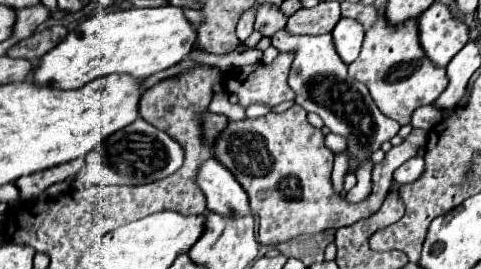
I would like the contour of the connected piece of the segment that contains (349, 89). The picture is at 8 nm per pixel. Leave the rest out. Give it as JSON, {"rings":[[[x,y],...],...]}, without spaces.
{"rings":[[[278,31],[272,35],[272,45],[278,47],[278,51],[294,51],[294,63],[290,71],[290,87],[296,91],[296,101],[302,105],[306,111],[316,111],[324,125],[336,133],[346,137],[348,147],[346,147],[346,157],[348,161],[356,159],[358,165],[356,169],[348,169],[344,175],[344,187],[350,189],[356,183],[356,171],[360,165],[370,161],[374,147],[380,149],[384,141],[392,139],[400,125],[392,119],[388,119],[372,101],[366,85],[354,81],[348,77],[344,61],[338,57],[332,35],[290,35],[286,31]]]}

